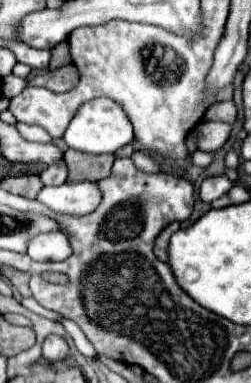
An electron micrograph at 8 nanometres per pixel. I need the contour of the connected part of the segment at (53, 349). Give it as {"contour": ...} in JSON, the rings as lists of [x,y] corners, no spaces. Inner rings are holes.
{"contour":[[[49,336],[43,342],[43,360],[47,364],[61,364],[69,354],[69,346],[61,336]]]}

